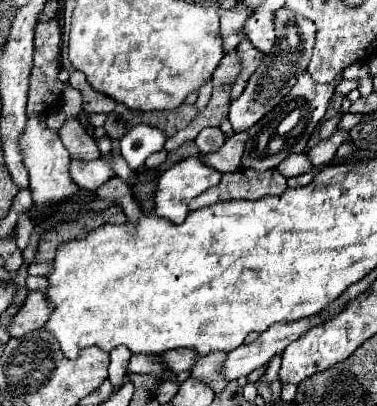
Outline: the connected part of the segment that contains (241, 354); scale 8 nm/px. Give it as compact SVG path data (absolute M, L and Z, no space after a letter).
M344 302L344 304L342 304L340 308L336 308L336 310L328 308L328 310L322 310L322 312L314 314L314 316L308 316L308 318L302 318L302 320L294 320L294 322L286 322L286 324L274 324L270 330L262 332L262 334L260 334L260 338L258 338L256 342L238 346L238 348L236 348L236 350L232 350L232 352L228 354L228 358L226 358L226 364L224 364L224 376L226 376L226 380L238 380L240 376L248 376L252 370L256 370L256 368L260 368L260 366L268 364L268 362L270 362L276 354L282 354L282 352L286 350L286 346L288 346L288 344L292 344L294 340L302 338L302 336L304 336L310 328L320 326L320 324L324 324L326 320L334 318L334 316L336 316L338 312L342 312L348 304L350 304L350 302Z

